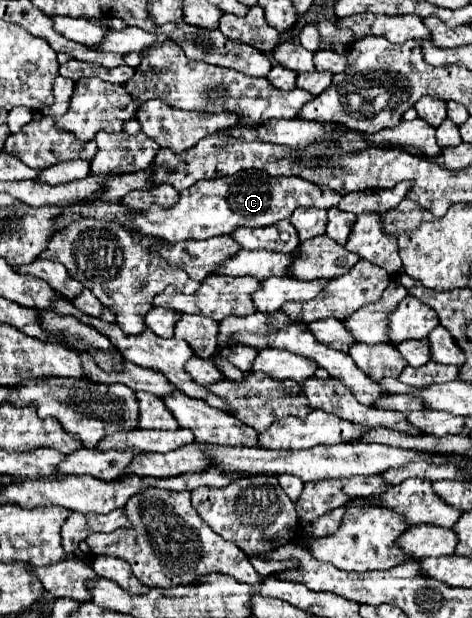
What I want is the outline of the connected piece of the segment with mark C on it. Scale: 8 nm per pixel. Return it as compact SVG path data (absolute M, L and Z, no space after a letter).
M242 170L232 176L200 180L192 188L180 192L180 200L174 208L162 208L154 204L148 210L144 210L142 216L134 216L132 222L136 230L142 230L142 234L158 236L162 240L170 240L170 242L204 240L212 236L232 234L238 226L248 226L248 228L272 226L278 220L290 218L292 212L300 206L330 210L338 206L338 198L342 196L330 190L328 186L316 186L296 176L272 178L266 172Z

